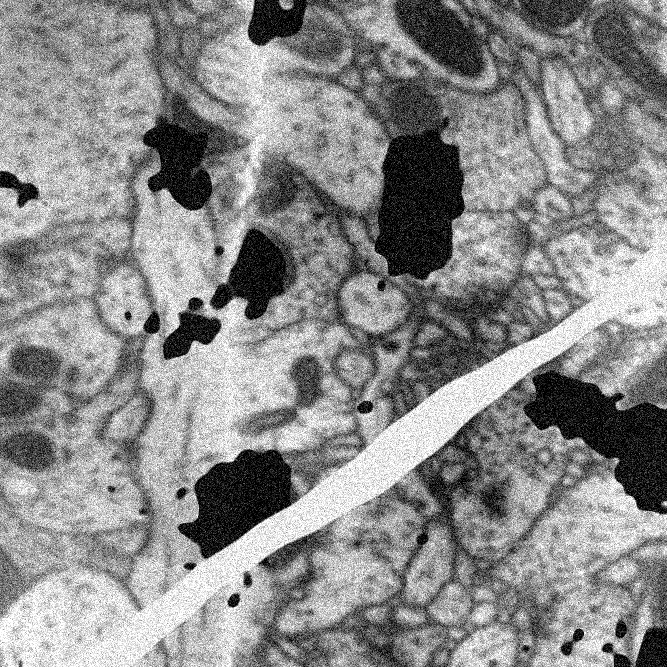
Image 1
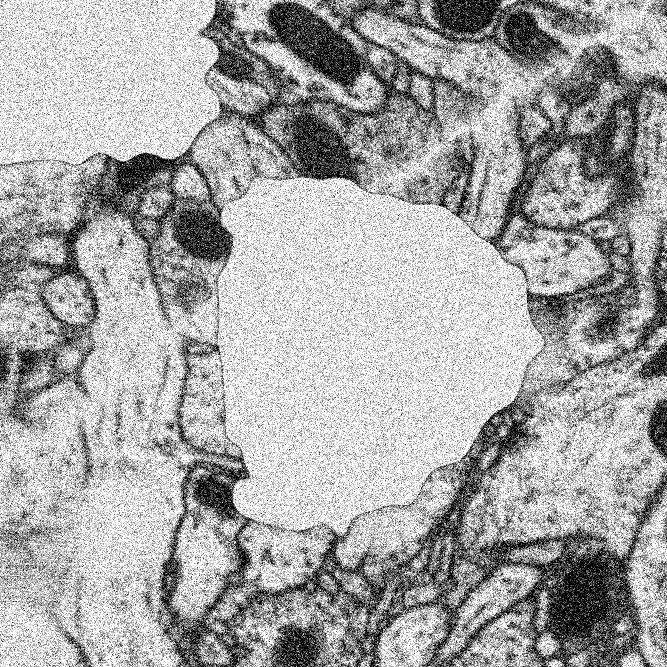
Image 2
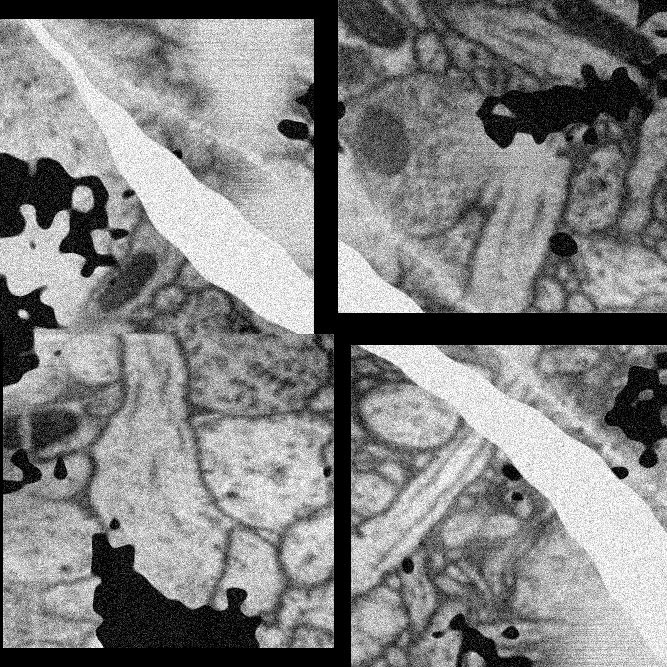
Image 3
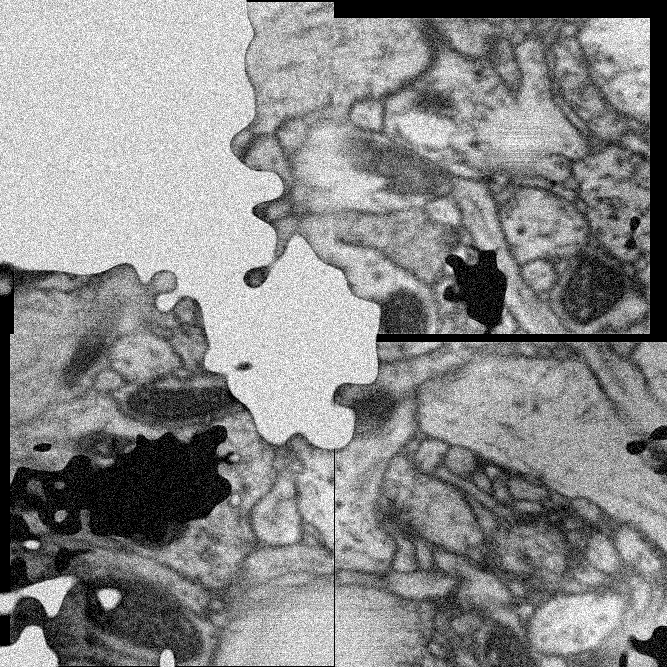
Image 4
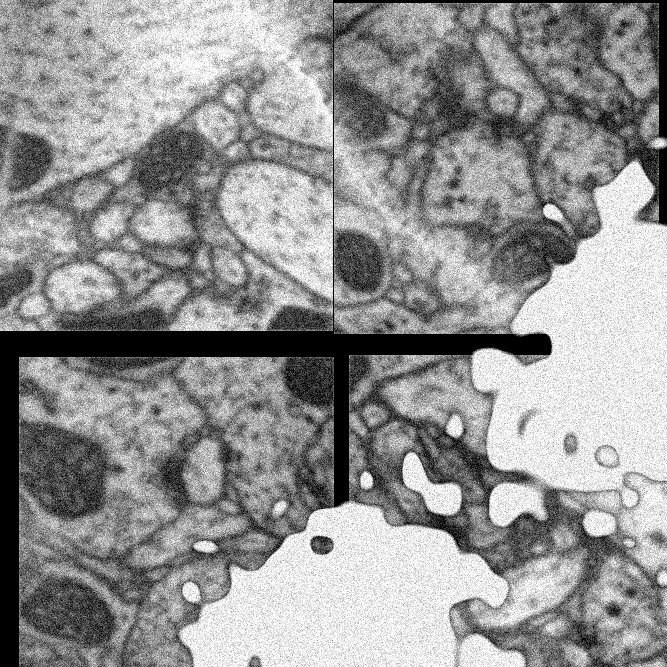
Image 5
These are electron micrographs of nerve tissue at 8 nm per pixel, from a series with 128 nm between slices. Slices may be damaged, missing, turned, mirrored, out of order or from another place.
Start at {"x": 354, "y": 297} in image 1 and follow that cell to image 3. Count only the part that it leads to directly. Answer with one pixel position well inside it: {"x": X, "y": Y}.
{"x": 409, "y": 414}

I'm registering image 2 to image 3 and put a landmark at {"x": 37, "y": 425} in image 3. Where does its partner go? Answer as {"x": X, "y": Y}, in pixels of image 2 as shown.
{"x": 25, "y": 361}

